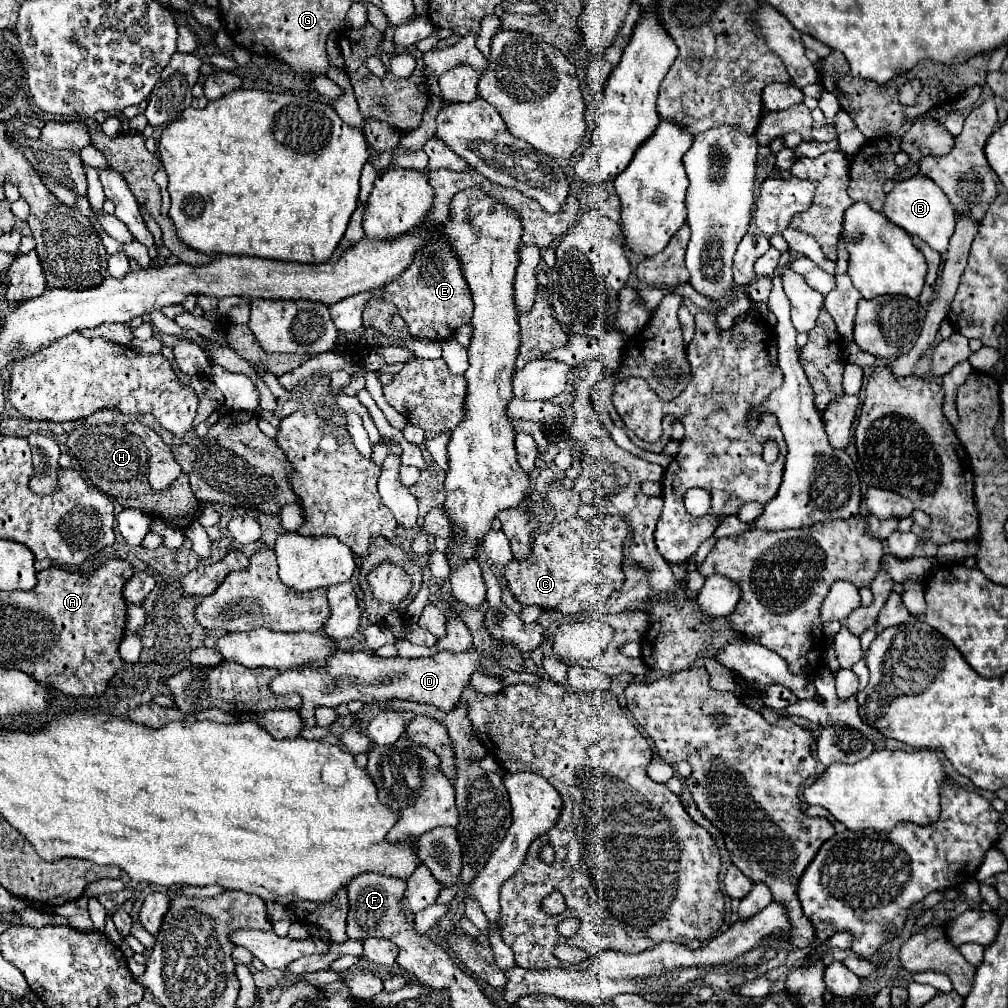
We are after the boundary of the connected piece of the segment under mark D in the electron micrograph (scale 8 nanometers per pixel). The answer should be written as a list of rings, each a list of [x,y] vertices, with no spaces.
[[[475,648],[463,654],[439,652],[435,658],[381,658],[377,654],[335,654],[329,666],[323,670],[313,668],[293,668],[281,672],[273,682],[273,694],[301,694],[303,704],[299,708],[305,727],[316,725],[314,717],[317,706],[337,708],[343,702],[359,700],[363,704],[389,702],[389,700],[411,700],[425,702],[449,712],[461,698],[463,688],[469,684],[473,672],[483,672],[487,676],[505,674],[497,662],[481,658]]]

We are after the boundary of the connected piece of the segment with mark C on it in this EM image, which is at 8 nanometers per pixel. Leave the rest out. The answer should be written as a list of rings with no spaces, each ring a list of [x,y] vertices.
[[[599,514],[591,520],[579,516],[557,522],[545,532],[537,532],[527,560],[511,560],[503,576],[515,598],[525,606],[539,606],[561,614],[577,614],[607,604],[613,592],[625,584],[623,546],[629,524],[621,514]]]

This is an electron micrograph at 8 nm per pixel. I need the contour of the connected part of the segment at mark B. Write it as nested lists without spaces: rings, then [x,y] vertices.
[[[917,174],[913,178],[907,178],[903,182],[897,182],[895,188],[887,194],[883,214],[895,222],[899,228],[903,228],[911,236],[919,236],[923,242],[927,242],[933,250],[939,254],[947,252],[949,238],[955,232],[955,210],[943,190],[925,174]]]

